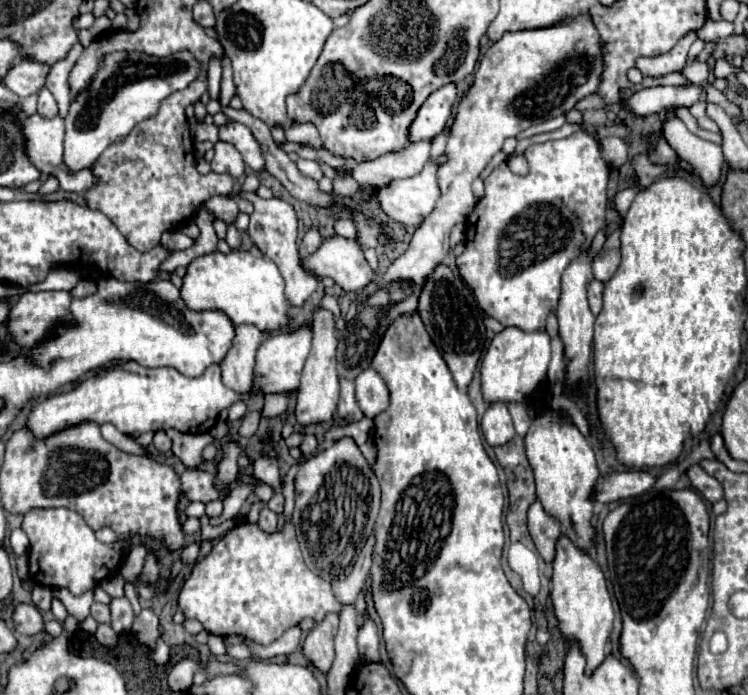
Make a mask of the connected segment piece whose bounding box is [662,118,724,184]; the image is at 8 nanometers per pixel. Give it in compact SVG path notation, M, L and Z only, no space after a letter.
M678 118L668 120L662 132L666 142L674 148L674 152L692 164L692 168L700 174L704 184L714 184L718 180L724 162L722 148L718 144L700 140L698 136L688 132L684 122Z

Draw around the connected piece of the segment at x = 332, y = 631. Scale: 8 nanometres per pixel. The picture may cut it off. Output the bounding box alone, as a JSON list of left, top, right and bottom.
[302,614,338,672]

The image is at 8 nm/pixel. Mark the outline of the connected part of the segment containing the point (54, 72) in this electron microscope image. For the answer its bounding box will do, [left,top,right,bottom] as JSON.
[46,44,82,116]

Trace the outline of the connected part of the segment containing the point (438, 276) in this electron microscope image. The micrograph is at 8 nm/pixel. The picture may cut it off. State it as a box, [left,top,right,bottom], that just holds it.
[418,264,486,392]

